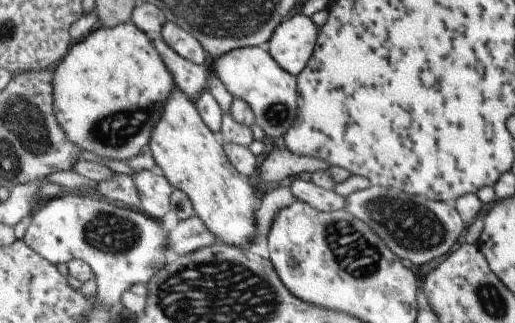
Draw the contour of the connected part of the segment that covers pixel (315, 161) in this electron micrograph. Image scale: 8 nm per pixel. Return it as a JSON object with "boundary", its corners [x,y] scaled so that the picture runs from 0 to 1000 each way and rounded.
{"boundary":[[[526,452],[505,514],[505,557],[509,567],[546,563],[553,551],[573,551],[584,533],[637,529],[639,514],[643,511],[633,495],[573,477],[561,455]]]}

